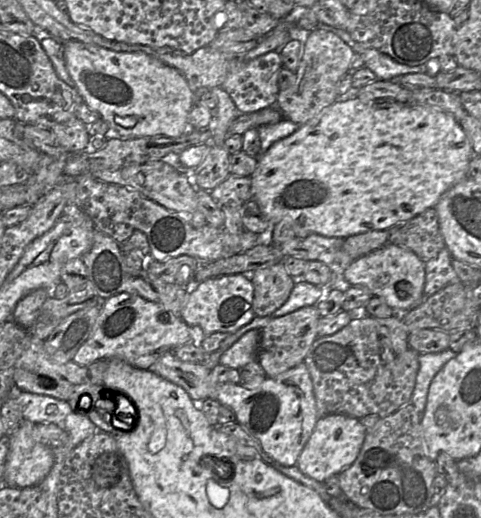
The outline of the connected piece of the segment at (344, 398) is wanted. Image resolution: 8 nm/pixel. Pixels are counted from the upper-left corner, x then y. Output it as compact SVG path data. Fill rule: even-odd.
M360 311L355 315L355 317L343 327L341 330L324 337L318 337L315 342L312 344L304 363L308 368L310 373L312 383L313 383L313 390L316 399L316 408L319 417L326 416L328 414L346 414L352 417L356 417L358 419L366 416L366 415L378 415L381 418L390 415L403 407L404 405L410 403L412 393L416 383L416 376L419 370L419 354L417 351L411 349L410 347L402 354L396 355L394 360L390 363L385 363L382 361L380 357L380 350L379 350L379 334L377 331L377 319L373 318L369 315L365 315L364 311Z

